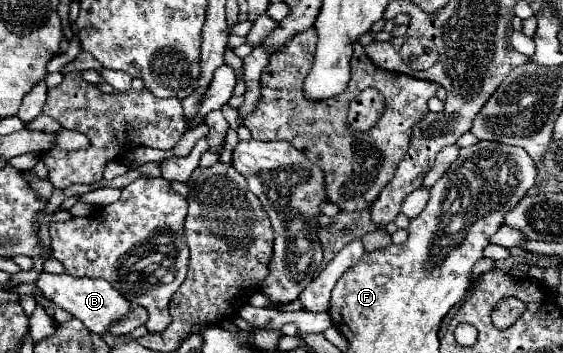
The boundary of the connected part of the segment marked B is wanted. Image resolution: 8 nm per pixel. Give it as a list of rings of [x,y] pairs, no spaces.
[[[41,272],[39,280],[35,284],[47,300],[51,300],[55,306],[67,310],[71,316],[79,318],[85,324],[85,328],[89,328],[91,332],[101,334],[101,336],[109,330],[109,324],[113,320],[119,320],[129,312],[129,302],[103,278]]]

